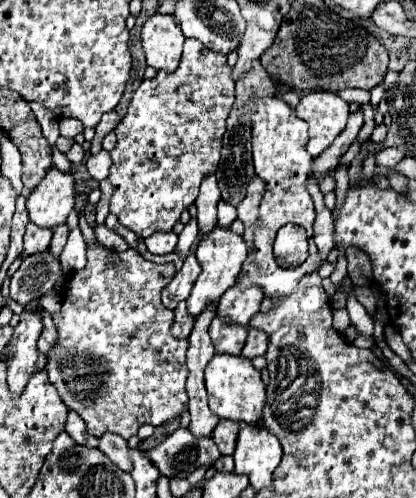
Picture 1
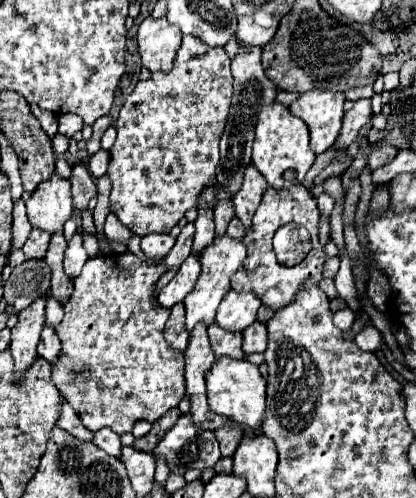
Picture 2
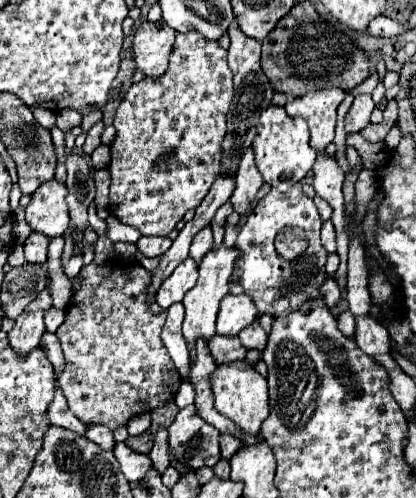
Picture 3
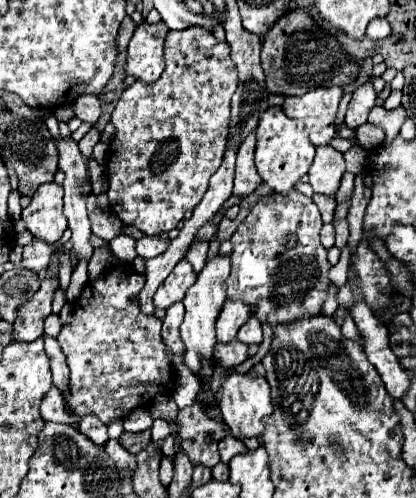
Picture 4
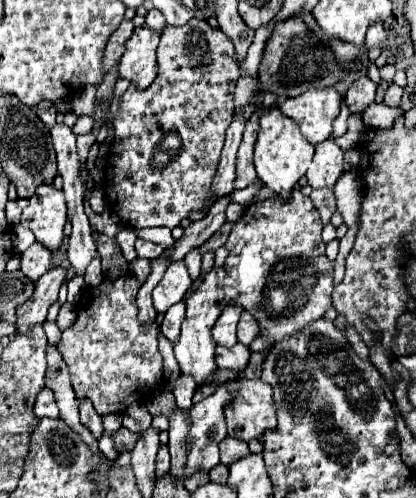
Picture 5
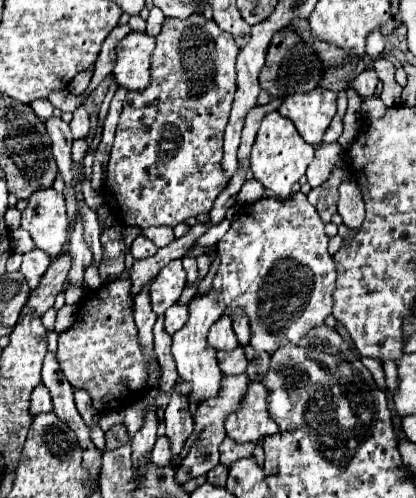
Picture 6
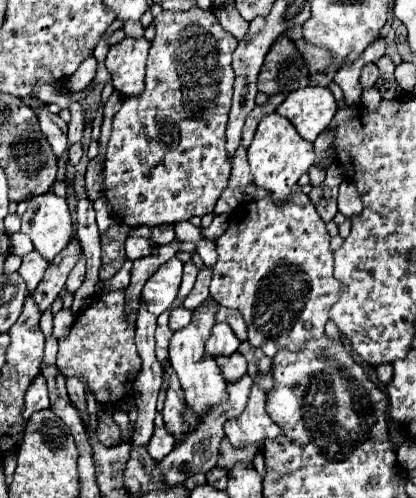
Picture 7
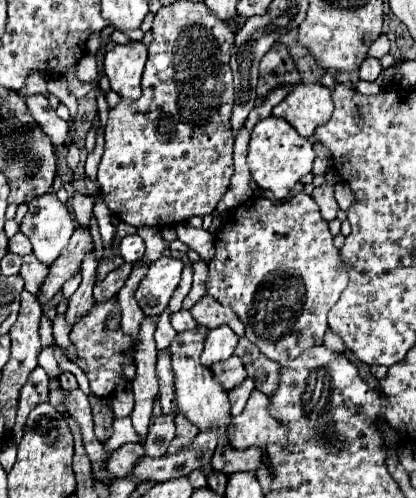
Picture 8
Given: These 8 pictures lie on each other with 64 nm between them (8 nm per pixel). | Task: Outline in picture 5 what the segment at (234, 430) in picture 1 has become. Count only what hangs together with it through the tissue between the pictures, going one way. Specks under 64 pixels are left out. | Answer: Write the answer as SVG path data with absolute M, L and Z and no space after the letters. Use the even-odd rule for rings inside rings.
M226 436L222 442L220 442L220 458L222 458L222 464L232 464L232 460L238 460L238 458L244 458L248 456L250 450L248 450L248 444L242 442L242 440L236 440L236 438L230 438Z

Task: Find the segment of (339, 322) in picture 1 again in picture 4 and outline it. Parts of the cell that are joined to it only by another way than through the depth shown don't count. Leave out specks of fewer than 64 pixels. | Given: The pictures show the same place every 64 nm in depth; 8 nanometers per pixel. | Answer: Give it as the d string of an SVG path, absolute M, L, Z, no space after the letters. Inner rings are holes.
M348 314L346 318L344 318L344 322L342 322L342 334L346 336L346 338L350 338L350 340L354 340L354 342L358 342L358 344L362 344L362 340L360 340L360 334L358 334L358 328L356 328L356 324L354 324L354 320L352 320L352 316Z

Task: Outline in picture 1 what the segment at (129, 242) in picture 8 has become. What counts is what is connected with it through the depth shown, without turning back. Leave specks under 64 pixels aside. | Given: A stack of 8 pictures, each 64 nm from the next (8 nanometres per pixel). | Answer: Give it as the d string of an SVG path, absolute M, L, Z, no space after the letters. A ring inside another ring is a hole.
M154 232L144 242L146 242L146 246L152 254L164 256L164 254L174 252L176 242L178 242L178 234L174 234L174 232Z

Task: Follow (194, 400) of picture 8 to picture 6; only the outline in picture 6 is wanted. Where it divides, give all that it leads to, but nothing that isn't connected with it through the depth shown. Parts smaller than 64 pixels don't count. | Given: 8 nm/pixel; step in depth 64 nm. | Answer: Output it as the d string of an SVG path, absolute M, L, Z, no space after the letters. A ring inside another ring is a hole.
M210 288L206 294L198 294L196 298L192 298L188 302L188 322L172 336L172 354L178 366L178 374L184 382L188 382L192 386L192 400L204 402L212 396L216 396L220 392L220 380L224 378L220 368L218 368L218 360L216 360L216 350L208 344L206 334L210 330L210 326L224 314L226 304L222 302L220 294Z

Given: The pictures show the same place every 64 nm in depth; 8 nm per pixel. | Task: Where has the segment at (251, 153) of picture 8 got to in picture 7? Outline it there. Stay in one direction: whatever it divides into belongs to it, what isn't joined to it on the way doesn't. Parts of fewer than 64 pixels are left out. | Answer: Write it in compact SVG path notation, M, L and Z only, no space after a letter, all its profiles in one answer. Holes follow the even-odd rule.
M276 112L262 118L262 122L254 134L254 140L248 148L248 164L250 164L250 172L254 176L254 184L266 188L274 200L286 200L290 196L292 186L298 182L298 178L302 174L308 172L308 168L314 164L314 160L316 160L316 154L314 154L312 142L306 142L296 132L292 122L288 122L284 116L280 116Z

